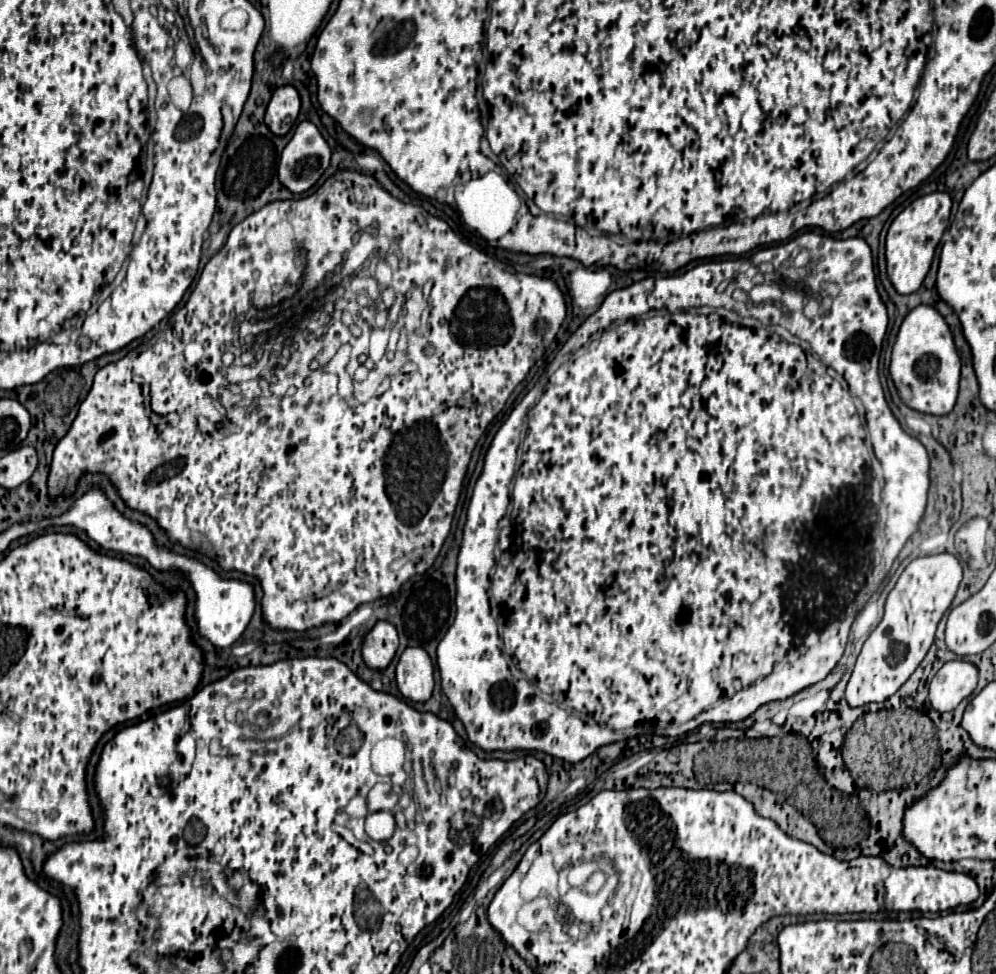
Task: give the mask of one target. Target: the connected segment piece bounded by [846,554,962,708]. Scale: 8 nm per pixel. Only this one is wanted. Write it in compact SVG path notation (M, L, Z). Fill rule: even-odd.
M952 554L924 556L912 560L888 594L886 612L878 628L868 636L856 660L852 676L846 686L846 702L852 708L884 702L900 690L900 686L920 666L934 642L938 622L950 608L958 584L962 580L962 566Z

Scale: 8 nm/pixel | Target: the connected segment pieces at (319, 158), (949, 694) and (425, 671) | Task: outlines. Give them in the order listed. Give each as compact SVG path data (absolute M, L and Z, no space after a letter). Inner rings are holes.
M300 122L280 154L278 180L294 194L310 190L330 164L330 148L312 122Z
M966 660L946 662L930 684L930 702L936 712L952 712L964 698L968 698L978 684L976 666Z
M406 648L396 666L398 690L412 702L426 702L434 690L434 666L424 648Z

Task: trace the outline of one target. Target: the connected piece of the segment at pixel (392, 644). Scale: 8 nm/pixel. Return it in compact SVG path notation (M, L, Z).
M380 620L376 626L366 634L362 644L362 658L368 668L372 670L386 670L398 650L398 632L396 628Z

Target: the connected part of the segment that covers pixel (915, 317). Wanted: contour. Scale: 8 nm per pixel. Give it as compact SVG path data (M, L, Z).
M918 306L904 318L892 348L890 376L896 384L900 400L908 408L932 416L946 416L952 412L958 398L960 358L952 332L936 308Z

